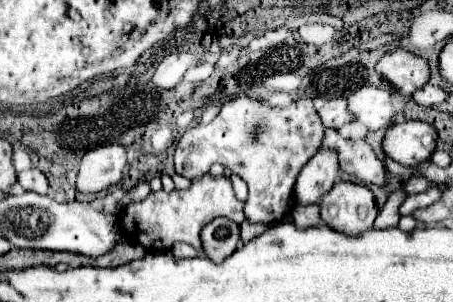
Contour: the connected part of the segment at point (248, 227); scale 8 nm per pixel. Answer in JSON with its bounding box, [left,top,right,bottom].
[240,221,268,243]

